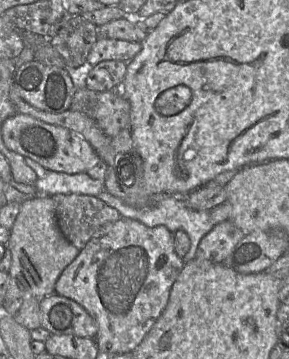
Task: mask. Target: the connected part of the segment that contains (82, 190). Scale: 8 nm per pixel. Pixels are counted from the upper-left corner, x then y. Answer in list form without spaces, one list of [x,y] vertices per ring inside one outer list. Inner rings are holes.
[[[24,158],[26,164],[37,174],[35,188],[37,195],[86,194],[96,196],[107,191],[104,182],[93,179],[87,172],[68,174],[44,168],[31,158]]]

